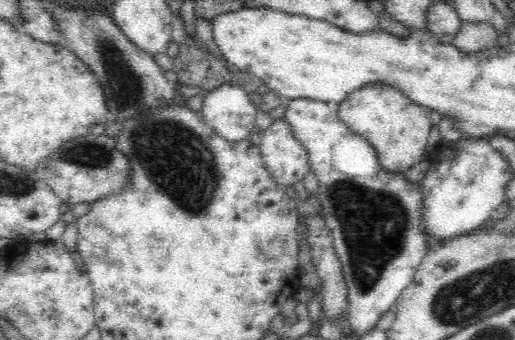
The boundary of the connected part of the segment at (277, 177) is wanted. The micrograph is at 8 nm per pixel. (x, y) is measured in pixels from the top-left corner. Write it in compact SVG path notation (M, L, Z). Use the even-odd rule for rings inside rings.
M273 119L273 123L259 133L262 160L274 182L285 188L293 186L312 171L308 151L294 137L286 119Z

